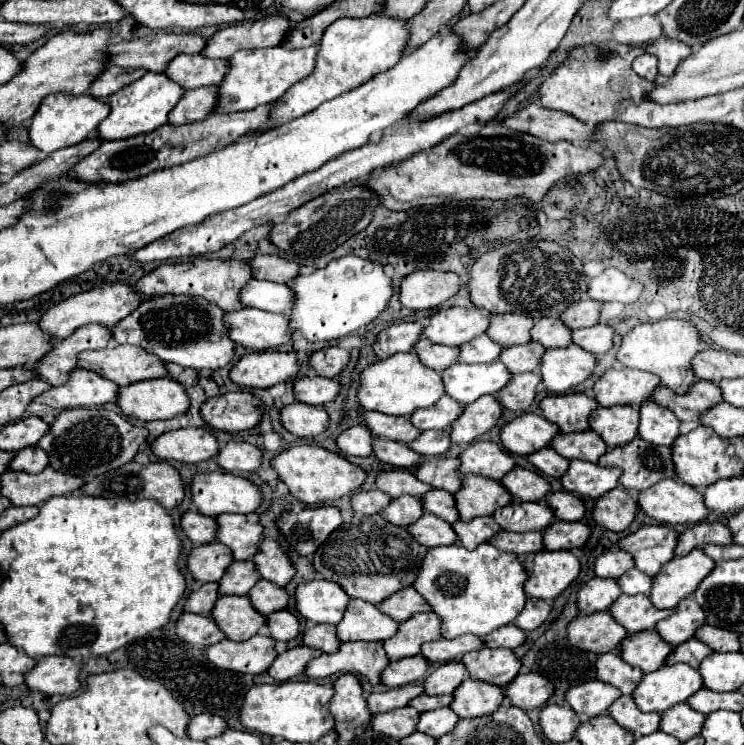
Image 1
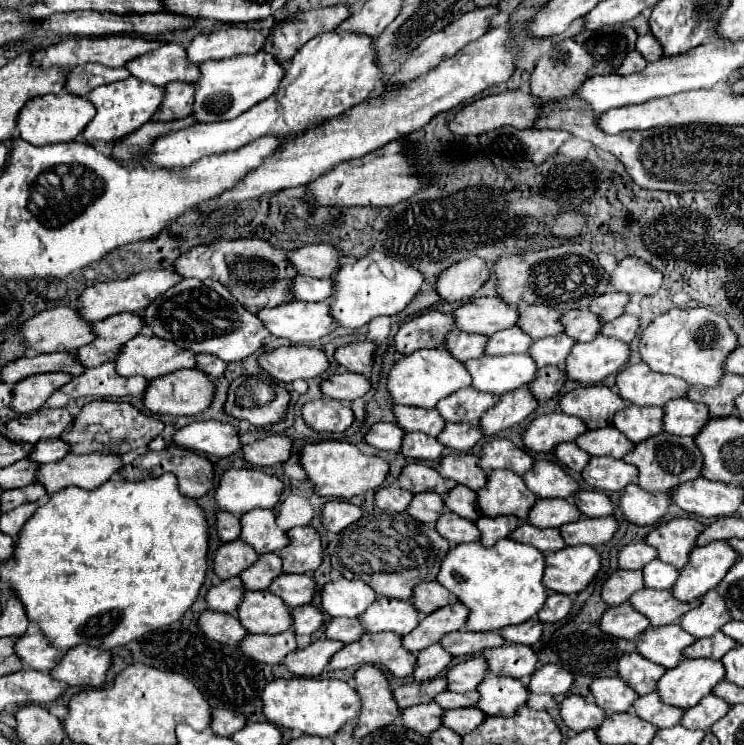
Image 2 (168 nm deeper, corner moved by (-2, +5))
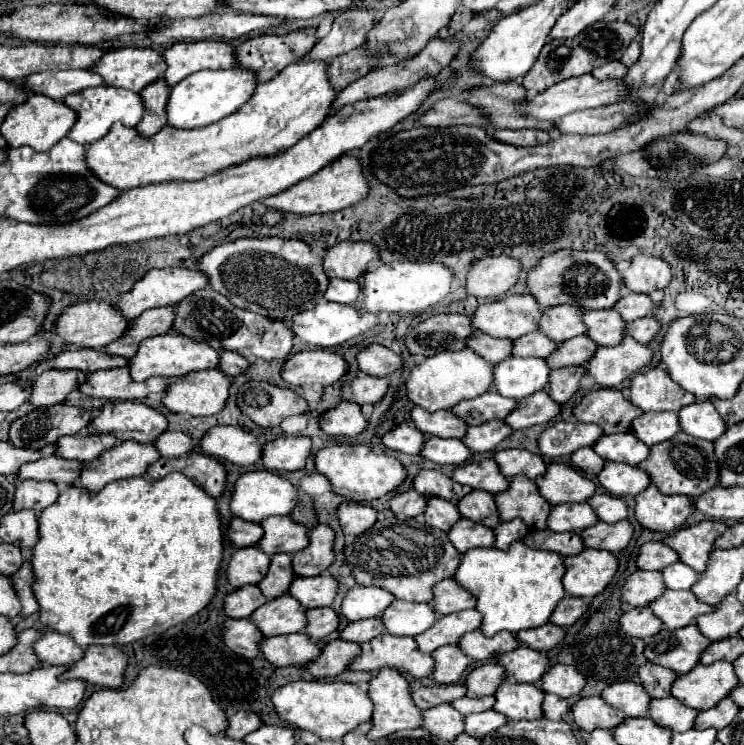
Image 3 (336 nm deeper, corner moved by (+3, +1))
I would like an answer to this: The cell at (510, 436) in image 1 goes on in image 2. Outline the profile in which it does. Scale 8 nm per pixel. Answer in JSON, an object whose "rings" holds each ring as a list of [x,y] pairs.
{"rings":[[[553,412],[535,418],[525,434],[523,434],[523,444],[527,450],[533,452],[551,452],[553,446],[561,442],[573,442],[579,434],[583,434],[587,428],[579,418],[567,416],[563,412]]]}

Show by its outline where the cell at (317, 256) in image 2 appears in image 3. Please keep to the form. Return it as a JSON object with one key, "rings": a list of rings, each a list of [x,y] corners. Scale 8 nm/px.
{"rings":[[[340,242],[324,252],[324,270],[330,278],[358,280],[370,262],[380,258],[372,242]]]}

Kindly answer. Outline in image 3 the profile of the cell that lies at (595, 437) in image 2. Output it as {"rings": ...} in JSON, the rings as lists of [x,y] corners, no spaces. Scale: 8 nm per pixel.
{"rings":[[[632,432],[602,436],[592,448],[604,460],[626,462],[626,464],[634,464],[634,466],[640,464],[650,454],[650,448],[644,442],[640,442]]]}

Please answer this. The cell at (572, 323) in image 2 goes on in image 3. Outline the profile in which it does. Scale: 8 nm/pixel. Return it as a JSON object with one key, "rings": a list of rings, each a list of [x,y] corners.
{"rings":[[[590,310],[584,314],[588,336],[600,346],[616,346],[624,338],[628,322],[616,310]]]}

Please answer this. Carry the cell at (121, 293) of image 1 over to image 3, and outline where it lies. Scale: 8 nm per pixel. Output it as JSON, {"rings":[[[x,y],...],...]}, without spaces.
{"rings":[[[162,268],[162,270],[150,270],[140,282],[136,282],[136,286],[122,294],[120,300],[116,302],[116,306],[122,310],[122,314],[130,320],[138,318],[144,310],[150,308],[160,308],[160,306],[170,306],[180,302],[180,298],[186,298],[188,294],[202,290],[204,286],[208,286],[208,276],[200,270],[190,270],[190,268]]]}

